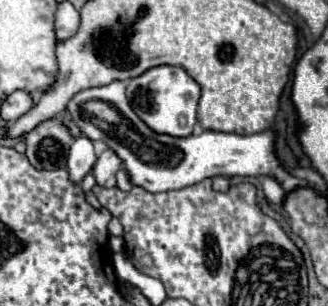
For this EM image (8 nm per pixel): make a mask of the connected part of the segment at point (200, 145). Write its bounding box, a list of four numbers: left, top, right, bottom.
[67,80,307,192]

